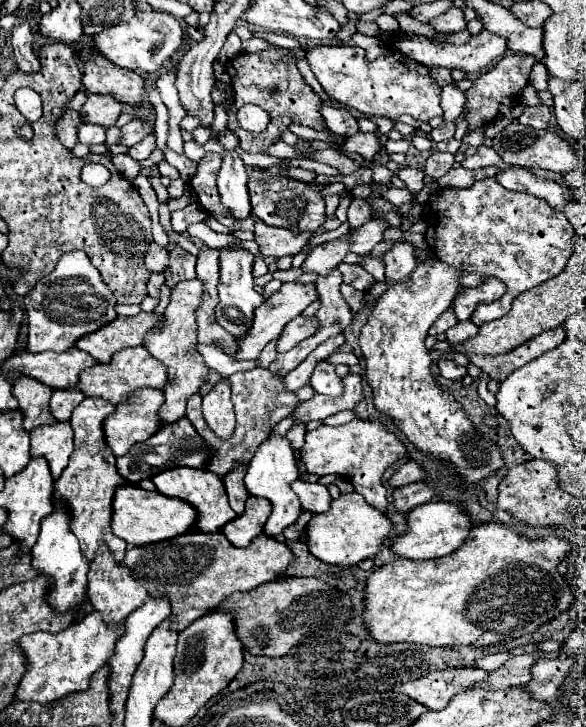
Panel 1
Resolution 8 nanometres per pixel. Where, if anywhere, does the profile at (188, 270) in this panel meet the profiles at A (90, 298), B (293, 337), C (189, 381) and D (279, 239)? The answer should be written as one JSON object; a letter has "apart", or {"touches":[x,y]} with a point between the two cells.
{"A":"apart","B":"apart","C":{"touches":[183,281]},"D":"apart"}

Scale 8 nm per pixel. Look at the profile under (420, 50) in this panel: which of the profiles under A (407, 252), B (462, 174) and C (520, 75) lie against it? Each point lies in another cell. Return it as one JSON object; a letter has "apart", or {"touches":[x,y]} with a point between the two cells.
{"A":"apart","B":"apart","C":{"touches":[491,65]}}

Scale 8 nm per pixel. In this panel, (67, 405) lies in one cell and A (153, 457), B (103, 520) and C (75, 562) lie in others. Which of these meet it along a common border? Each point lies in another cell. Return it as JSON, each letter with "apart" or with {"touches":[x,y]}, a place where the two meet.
{"A":"apart","B":{"touches":[75,407]},"C":"apart"}

